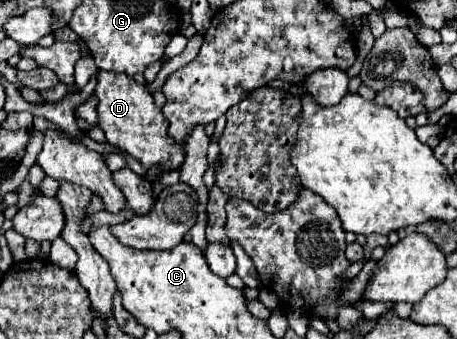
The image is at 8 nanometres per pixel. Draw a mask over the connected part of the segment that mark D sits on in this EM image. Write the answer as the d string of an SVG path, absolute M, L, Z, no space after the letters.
M99 71L97 87L95 87L93 95L97 99L99 127L103 129L105 137L111 145L125 149L145 169L159 163L159 165L163 165L163 171L169 171L183 163L183 145L175 143L167 135L167 119L165 119L163 111L155 107L153 97L145 89L145 85L135 83L135 79L125 73Z

